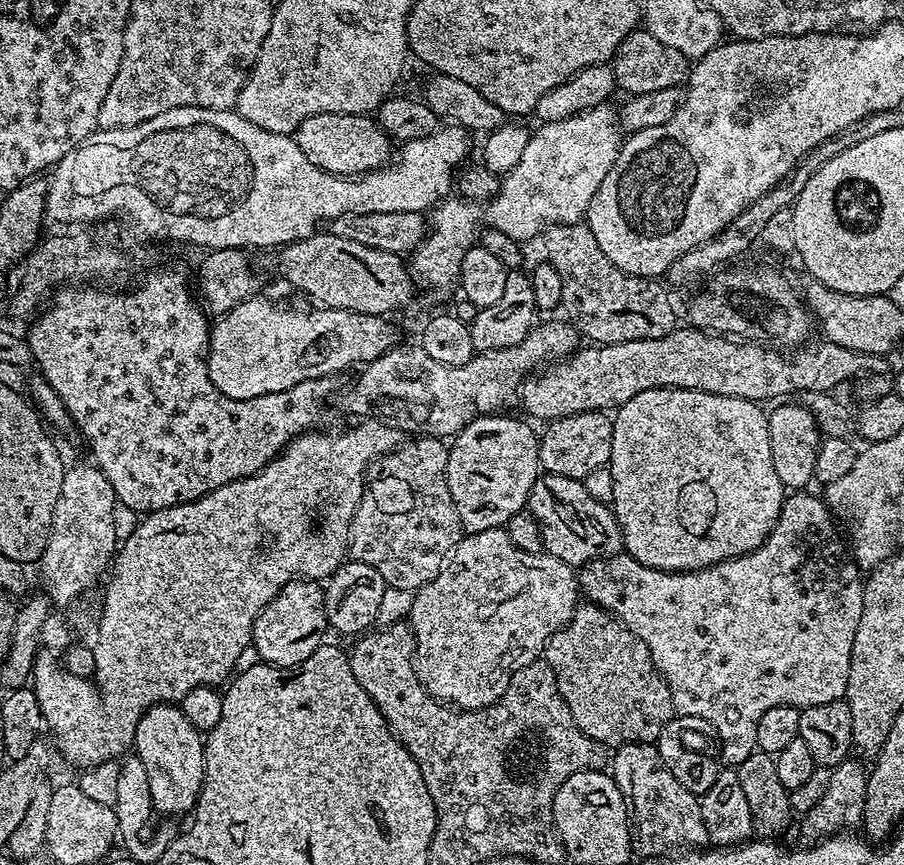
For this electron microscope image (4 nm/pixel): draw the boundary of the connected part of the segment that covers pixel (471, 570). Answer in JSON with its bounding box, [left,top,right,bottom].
[410,528,578,710]

